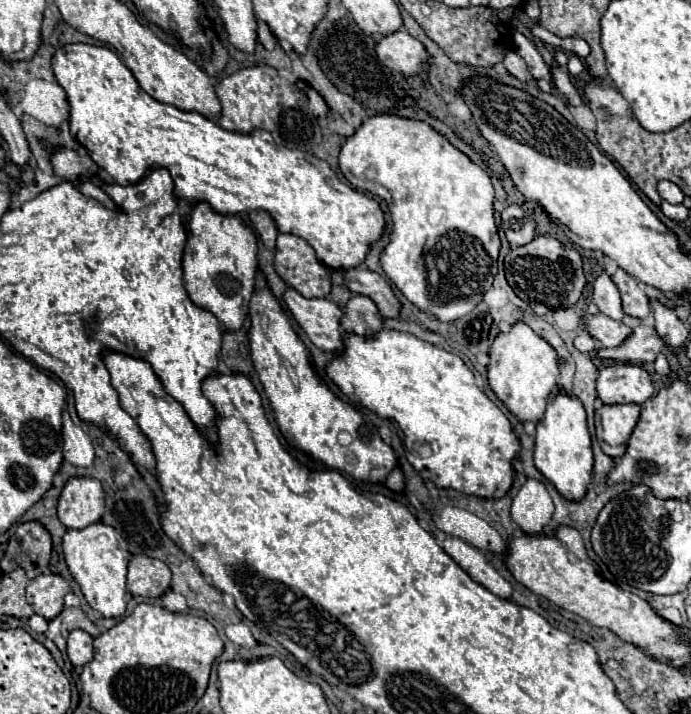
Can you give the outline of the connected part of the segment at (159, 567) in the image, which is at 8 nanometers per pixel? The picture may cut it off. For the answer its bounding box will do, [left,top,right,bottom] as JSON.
[127,555,170,597]

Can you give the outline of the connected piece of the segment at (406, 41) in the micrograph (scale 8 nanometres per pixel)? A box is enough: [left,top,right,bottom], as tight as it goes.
[376,29,432,75]

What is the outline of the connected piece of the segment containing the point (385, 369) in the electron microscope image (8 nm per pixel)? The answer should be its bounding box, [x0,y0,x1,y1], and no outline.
[326,329,520,499]

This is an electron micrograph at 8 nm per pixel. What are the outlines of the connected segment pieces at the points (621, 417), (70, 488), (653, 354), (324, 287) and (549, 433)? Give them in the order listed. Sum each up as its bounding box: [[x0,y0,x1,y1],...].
[[595,403,642,459],[58,477,104,529],[598,325,668,363],[274,235,332,297],[534,391,592,499]]

